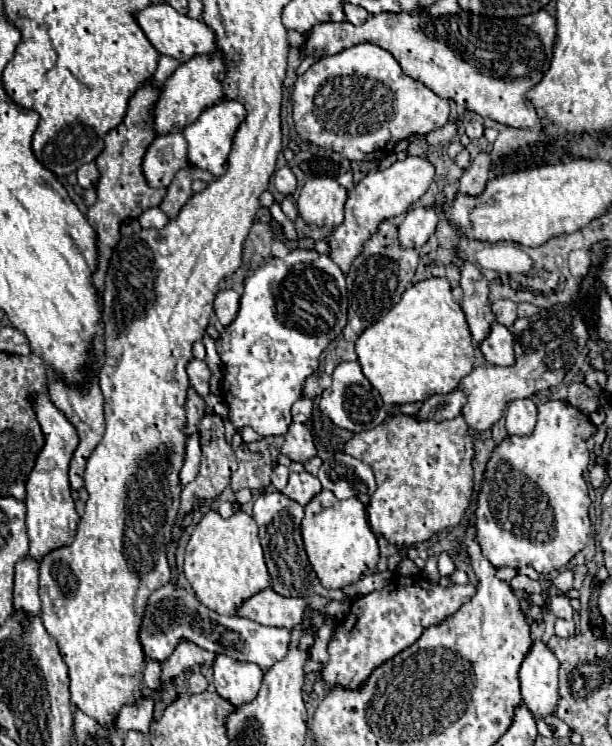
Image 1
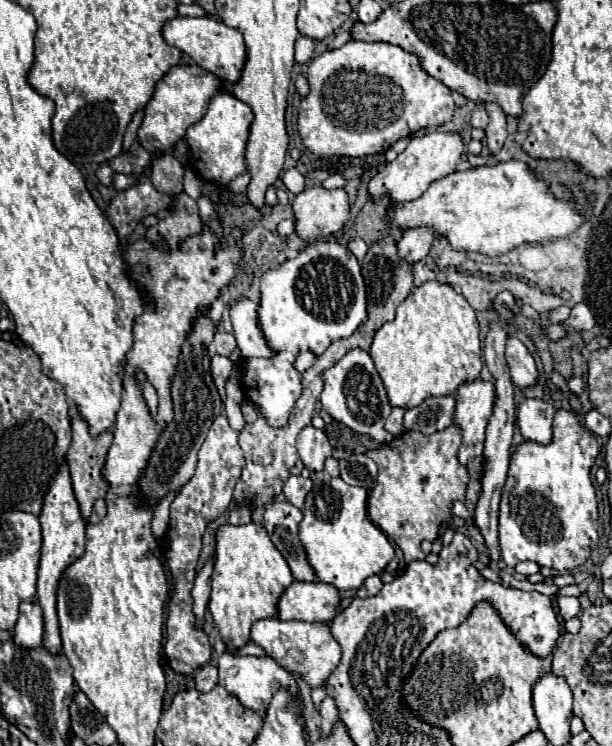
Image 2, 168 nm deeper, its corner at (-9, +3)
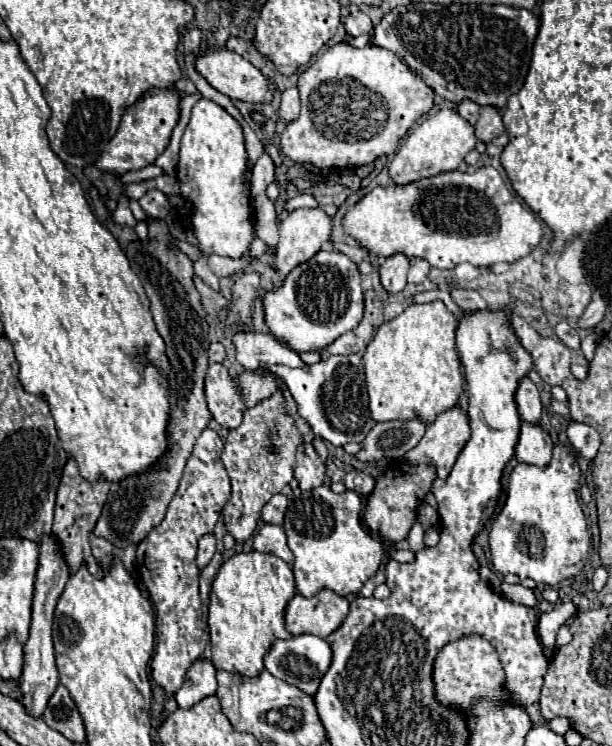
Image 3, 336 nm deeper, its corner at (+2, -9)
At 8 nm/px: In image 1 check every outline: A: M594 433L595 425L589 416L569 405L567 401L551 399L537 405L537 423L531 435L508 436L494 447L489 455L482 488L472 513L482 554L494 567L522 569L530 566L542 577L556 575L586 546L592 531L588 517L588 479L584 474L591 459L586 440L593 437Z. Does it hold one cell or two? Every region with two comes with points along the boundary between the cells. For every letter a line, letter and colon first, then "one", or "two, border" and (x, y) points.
A: one

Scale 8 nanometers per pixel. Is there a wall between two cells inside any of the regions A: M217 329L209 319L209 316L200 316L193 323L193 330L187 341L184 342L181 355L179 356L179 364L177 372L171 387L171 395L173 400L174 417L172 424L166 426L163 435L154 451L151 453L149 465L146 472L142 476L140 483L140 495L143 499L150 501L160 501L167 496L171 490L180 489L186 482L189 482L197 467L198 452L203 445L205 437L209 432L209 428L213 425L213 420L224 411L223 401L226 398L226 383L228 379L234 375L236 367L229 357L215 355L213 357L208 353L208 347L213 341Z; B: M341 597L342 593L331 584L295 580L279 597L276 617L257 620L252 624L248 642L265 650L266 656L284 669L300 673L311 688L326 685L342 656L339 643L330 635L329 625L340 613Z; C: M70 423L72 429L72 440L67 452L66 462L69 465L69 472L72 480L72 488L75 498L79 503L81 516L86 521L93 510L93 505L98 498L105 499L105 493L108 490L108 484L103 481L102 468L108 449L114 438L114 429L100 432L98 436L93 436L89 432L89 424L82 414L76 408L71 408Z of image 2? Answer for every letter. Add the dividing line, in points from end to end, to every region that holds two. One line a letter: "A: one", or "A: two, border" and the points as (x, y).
A: two, border (212, 357), (209, 360), (210, 376), (222, 401)
B: two, border (276, 616), (278, 619), (283, 620), (325, 621), (328, 624)
C: one

